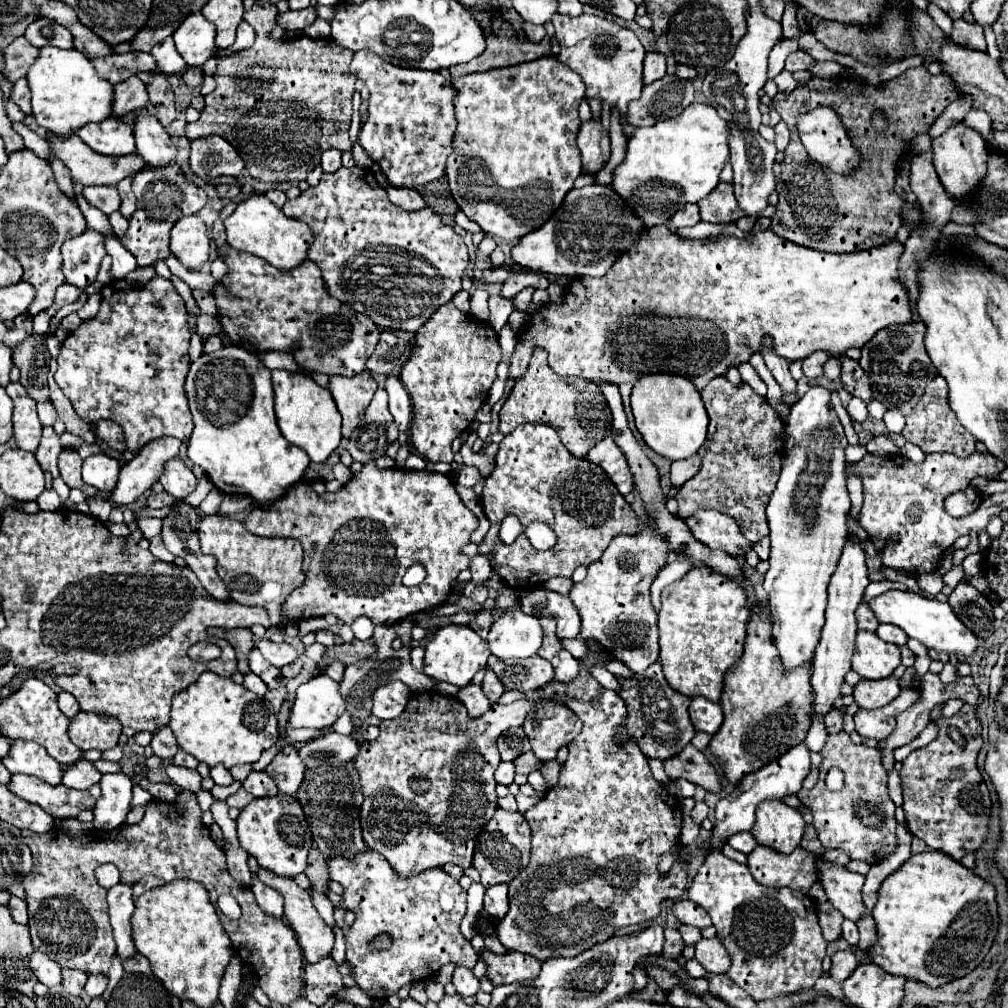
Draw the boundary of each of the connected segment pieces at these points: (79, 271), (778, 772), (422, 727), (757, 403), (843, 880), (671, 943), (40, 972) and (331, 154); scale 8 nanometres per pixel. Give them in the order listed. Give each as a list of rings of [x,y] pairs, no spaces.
[[[86,230],[84,234],[70,238],[62,246],[62,272],[68,284],[84,290],[96,280],[102,258],[106,256],[104,240],[94,230]]]
[[[800,742],[798,746],[790,748],[786,754],[782,754],[776,762],[770,762],[768,766],[760,768],[758,772],[752,772],[748,776],[742,778],[742,782],[734,788],[734,792],[726,798],[720,798],[718,806],[716,806],[716,824],[714,824],[714,836],[706,842],[706,846],[710,848],[712,844],[722,844],[726,842],[726,838],[730,834],[742,832],[742,830],[750,830],[754,824],[754,810],[760,802],[764,802],[766,798],[778,798],[782,800],[784,796],[790,794],[798,794],[798,790],[802,788],[802,780],[806,778],[806,774],[810,772],[810,752],[806,742]]]
[[[594,640],[584,642],[588,646],[588,654],[578,660],[580,672],[570,682],[552,680],[544,688],[530,690],[524,698],[512,704],[492,704],[488,714],[482,714],[480,718],[468,718],[468,712],[458,698],[446,698],[436,690],[420,692],[410,698],[400,718],[384,720],[380,724],[380,736],[374,742],[364,742],[360,746],[354,764],[358,768],[360,784],[364,790],[364,806],[360,812],[362,834],[368,848],[382,854],[398,876],[418,876],[424,870],[444,866],[446,862],[456,864],[464,870],[472,866],[476,838],[486,826],[486,822],[492,818],[492,814],[498,810],[494,772],[500,764],[500,754],[494,744],[496,738],[512,726],[522,726],[524,719],[536,708],[538,702],[552,700],[558,704],[566,704],[568,700],[578,700],[590,704],[594,698],[600,696],[600,692],[604,692],[604,686],[588,672],[586,666],[592,664],[604,668],[616,656]]]
[[[716,376],[708,382],[708,386],[700,392],[706,412],[710,416],[708,426],[708,438],[698,450],[698,456],[702,460],[700,472],[690,478],[680,490],[678,490],[678,516],[688,518],[696,510],[720,510],[740,524],[744,536],[750,542],[758,542],[764,536],[770,534],[768,520],[766,520],[766,506],[772,490],[776,488],[776,482],[780,478],[782,470],[782,456],[784,456],[784,444],[786,444],[786,430],[784,420],[776,414],[776,410],[768,404],[768,400],[760,394],[756,394],[750,386],[744,382],[734,386],[724,376]]]
[[[818,856],[818,872],[828,902],[836,910],[840,910],[844,918],[856,922],[866,914],[870,914],[870,910],[864,906],[862,900],[862,886],[864,886],[862,874],[852,874],[844,866],[828,866],[820,860],[820,856]]]
[[[666,928],[666,944],[664,944],[664,952],[662,952],[662,956],[664,958],[670,958],[670,960],[678,960],[680,956],[682,956],[682,950],[684,950],[684,940],[680,938],[680,934],[678,934],[678,930],[670,930],[670,928]]]
[[[32,954],[30,958],[30,968],[34,976],[46,984],[48,988],[58,988],[62,984],[62,974],[60,974],[60,964],[52,962],[50,958],[44,958],[44,954]]]
[[[330,148],[322,154],[322,162],[320,162],[322,170],[324,172],[336,172],[340,166],[342,166],[342,160],[340,160],[340,150],[336,148]]]

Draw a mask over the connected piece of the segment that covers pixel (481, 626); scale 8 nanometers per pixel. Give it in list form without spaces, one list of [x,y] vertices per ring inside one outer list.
[[[483,608],[478,612],[478,616],[470,622],[470,628],[474,628],[476,630],[476,634],[480,636],[480,638],[488,638],[488,632],[490,632],[490,626],[492,626],[492,622],[494,622],[494,618],[490,616],[494,609],[485,609]]]

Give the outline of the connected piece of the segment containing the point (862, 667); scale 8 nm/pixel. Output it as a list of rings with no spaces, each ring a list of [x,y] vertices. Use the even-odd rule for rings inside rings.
[[[858,630],[852,670],[856,670],[866,680],[882,680],[892,676],[894,668],[900,664],[900,648],[896,644],[886,644],[876,632]]]

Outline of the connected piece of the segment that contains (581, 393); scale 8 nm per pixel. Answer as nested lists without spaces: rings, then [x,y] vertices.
[[[534,348],[524,376],[516,380],[510,396],[500,410],[500,432],[510,434],[516,426],[526,422],[548,424],[558,432],[562,444],[576,458],[584,458],[598,440],[610,434],[612,414],[604,402],[604,396],[600,394],[600,388],[594,382],[582,378],[562,378],[550,370],[546,358],[548,354],[544,348]]]

